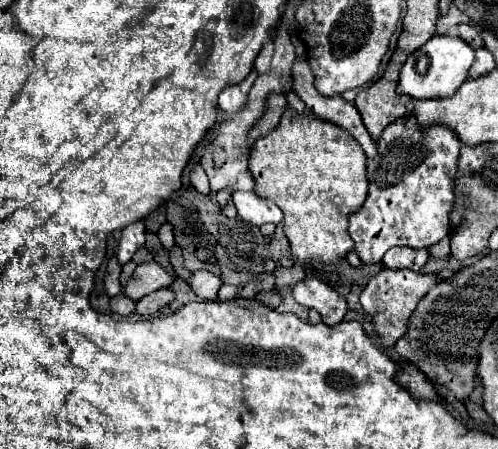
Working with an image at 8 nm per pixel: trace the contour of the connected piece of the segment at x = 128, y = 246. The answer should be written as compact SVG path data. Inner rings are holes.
M135 222L135 224L127 226L121 232L121 242L119 242L119 250L117 250L119 264L125 264L127 260L131 260L135 250L141 248L143 244L145 244L145 224L143 222Z

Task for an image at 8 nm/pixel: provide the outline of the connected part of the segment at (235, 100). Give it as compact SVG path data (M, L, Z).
M253 70L241 84L237 86L227 86L221 94L219 94L219 108L223 112L229 112L229 114L237 114L241 108L245 108L245 102L247 102L247 96L249 96L249 90L253 86L257 78L257 72Z

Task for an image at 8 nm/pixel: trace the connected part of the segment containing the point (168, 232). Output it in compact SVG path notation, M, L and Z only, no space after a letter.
M166 222L157 233L158 238L165 250L170 250L175 246L175 237L173 232L173 227L171 224Z

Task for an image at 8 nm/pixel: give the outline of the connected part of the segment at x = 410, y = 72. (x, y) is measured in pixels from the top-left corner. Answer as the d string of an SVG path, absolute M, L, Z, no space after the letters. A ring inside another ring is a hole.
M435 34L421 48L417 48L401 68L397 92L407 94L415 100L433 100L433 98L451 98L463 80L469 76L469 68L473 64L475 50L469 48L467 42L459 40L459 36L439 36Z

